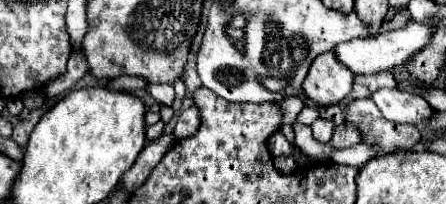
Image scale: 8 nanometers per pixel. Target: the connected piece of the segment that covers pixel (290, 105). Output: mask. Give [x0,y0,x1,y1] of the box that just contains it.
[278,97,304,151]

